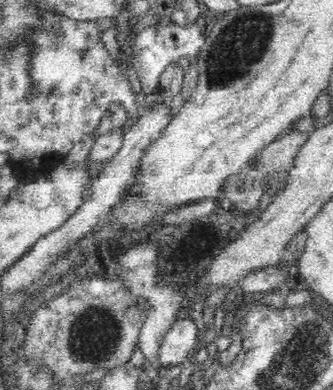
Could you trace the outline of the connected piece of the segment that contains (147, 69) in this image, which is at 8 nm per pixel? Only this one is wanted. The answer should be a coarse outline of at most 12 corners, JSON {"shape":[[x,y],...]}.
{"shape":[[207,22],[134,33],[127,58],[145,95],[170,63],[198,56]]}

